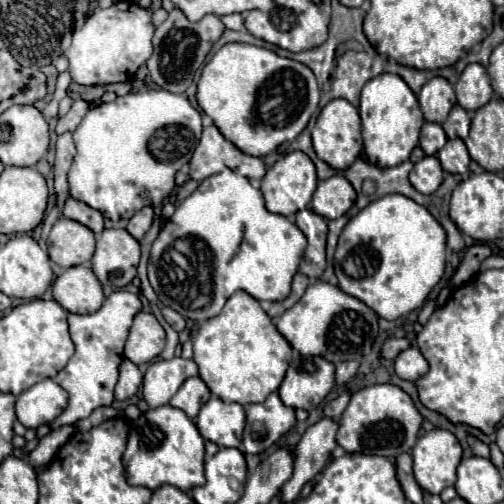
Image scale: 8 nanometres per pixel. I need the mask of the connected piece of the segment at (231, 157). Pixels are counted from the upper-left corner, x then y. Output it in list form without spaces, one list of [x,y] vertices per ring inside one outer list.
[[[215,125],[205,127],[201,141],[189,161],[189,177],[203,181],[205,177],[219,173],[223,167],[239,171],[249,179],[261,179],[267,171],[261,157],[245,155],[239,151],[229,139],[221,135]]]

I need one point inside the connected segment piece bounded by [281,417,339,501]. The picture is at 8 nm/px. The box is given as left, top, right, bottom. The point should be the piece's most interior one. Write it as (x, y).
(312, 453)

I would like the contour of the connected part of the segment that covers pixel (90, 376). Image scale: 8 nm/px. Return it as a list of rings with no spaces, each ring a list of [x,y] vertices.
[[[113,291],[105,297],[103,307],[89,315],[69,315],[69,331],[75,343],[75,353],[69,359],[67,367],[57,373],[55,383],[61,385],[67,395],[69,403],[65,411],[51,423],[51,429],[59,429],[63,425],[75,425],[79,419],[89,417],[97,407],[105,407],[113,403],[113,389],[117,383],[117,367],[123,361],[123,345],[133,323],[133,317],[143,309],[139,295],[131,291]]]

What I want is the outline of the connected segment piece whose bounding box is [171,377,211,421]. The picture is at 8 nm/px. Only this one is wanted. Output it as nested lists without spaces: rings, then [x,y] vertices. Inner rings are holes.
[[[189,377],[179,391],[171,397],[171,405],[177,409],[183,409],[189,419],[197,419],[197,413],[201,409],[201,405],[211,397],[211,391],[207,389],[207,385],[203,383],[201,377]]]

